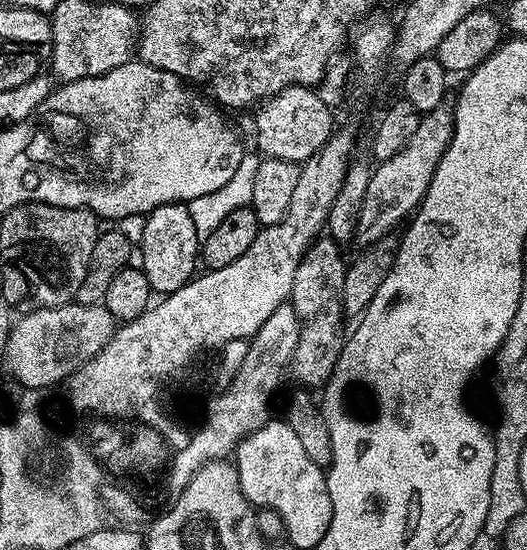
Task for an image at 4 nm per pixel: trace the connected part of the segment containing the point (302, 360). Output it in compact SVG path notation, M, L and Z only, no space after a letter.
M320 236L304 252L300 260L300 268L296 268L296 280L292 284L292 292L289 301L298 313L300 320L300 340L296 344L294 359L290 361L289 373L294 374L294 378L306 388L325 387L334 374L334 369L338 363L338 357L342 354L344 345L344 330L342 334L342 318L344 311L342 308L342 293L344 292L344 276L348 265L347 259L342 259L343 247L329 236Z

